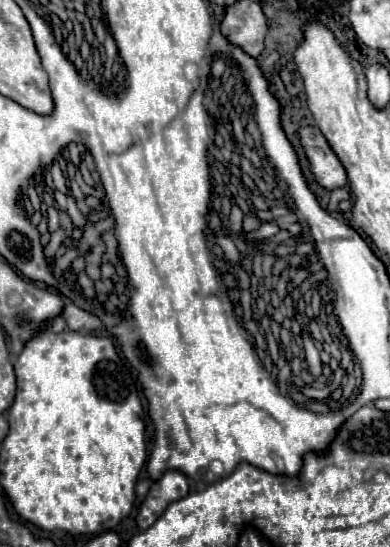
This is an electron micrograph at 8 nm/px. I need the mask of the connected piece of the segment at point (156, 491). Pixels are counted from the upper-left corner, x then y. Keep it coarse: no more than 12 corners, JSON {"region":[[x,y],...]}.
{"region":[[166,471],[150,487],[136,517],[146,531],[168,503],[190,491],[186,475]]}

